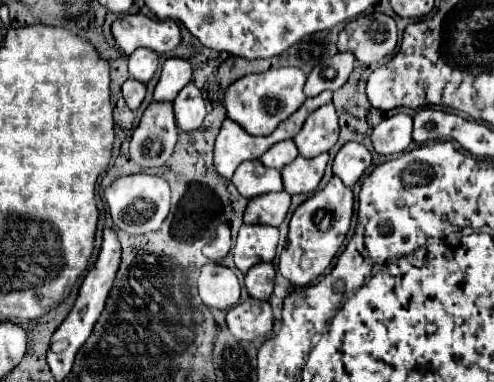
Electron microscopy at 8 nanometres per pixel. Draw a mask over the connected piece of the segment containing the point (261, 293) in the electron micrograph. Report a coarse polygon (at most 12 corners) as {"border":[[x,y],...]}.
{"border":[[272,263],[246,273],[254,299],[268,299],[274,289]]}

